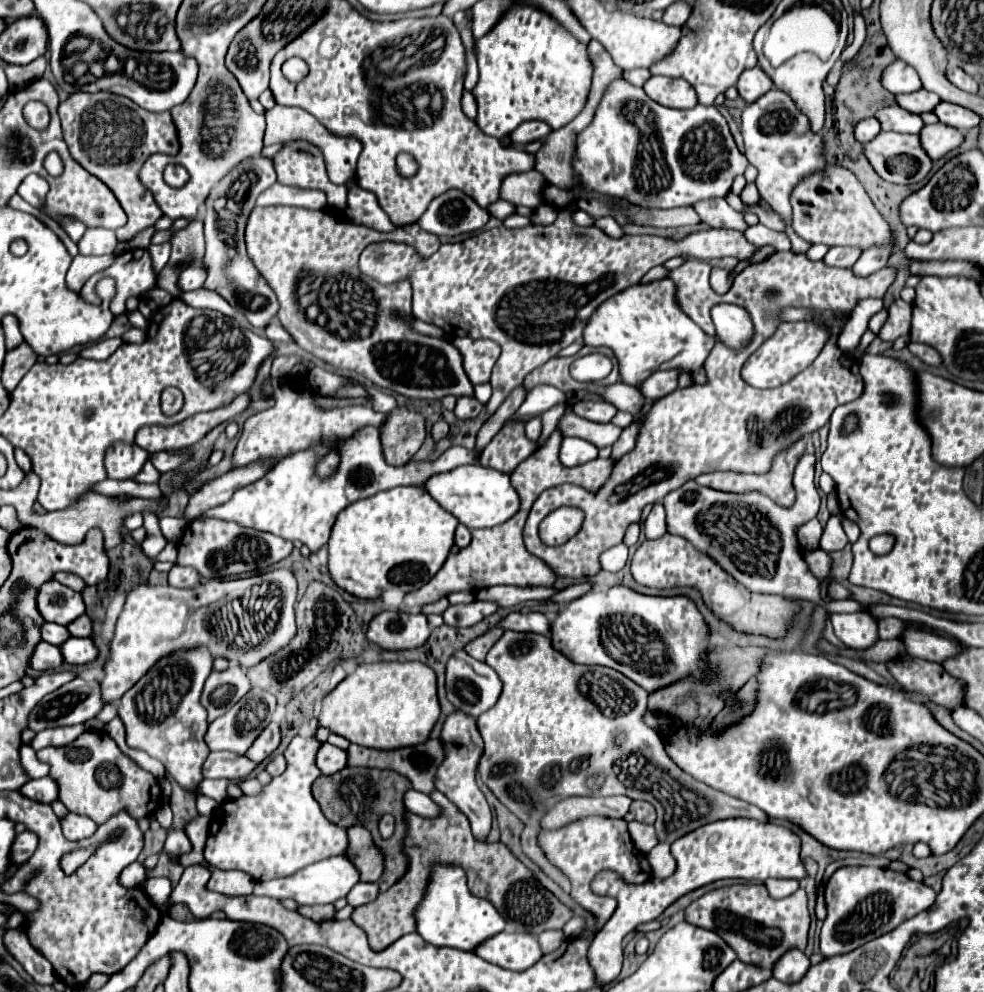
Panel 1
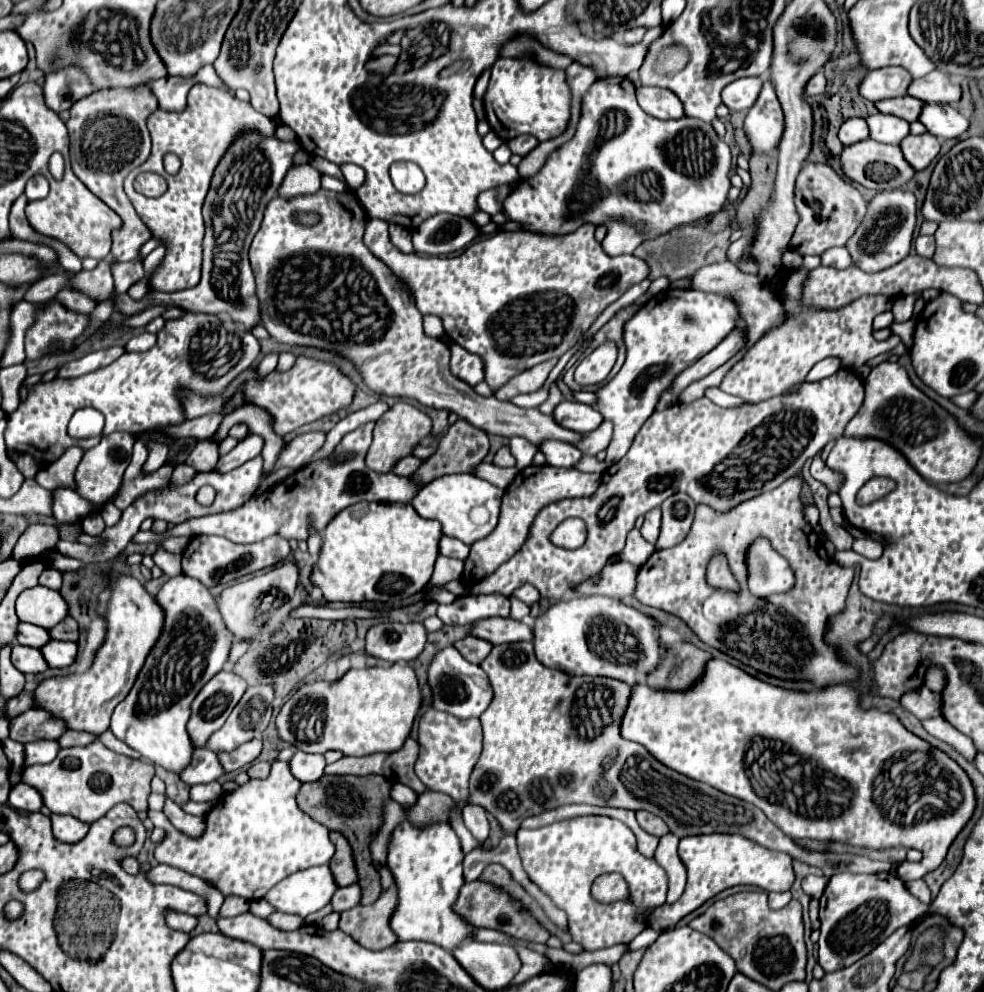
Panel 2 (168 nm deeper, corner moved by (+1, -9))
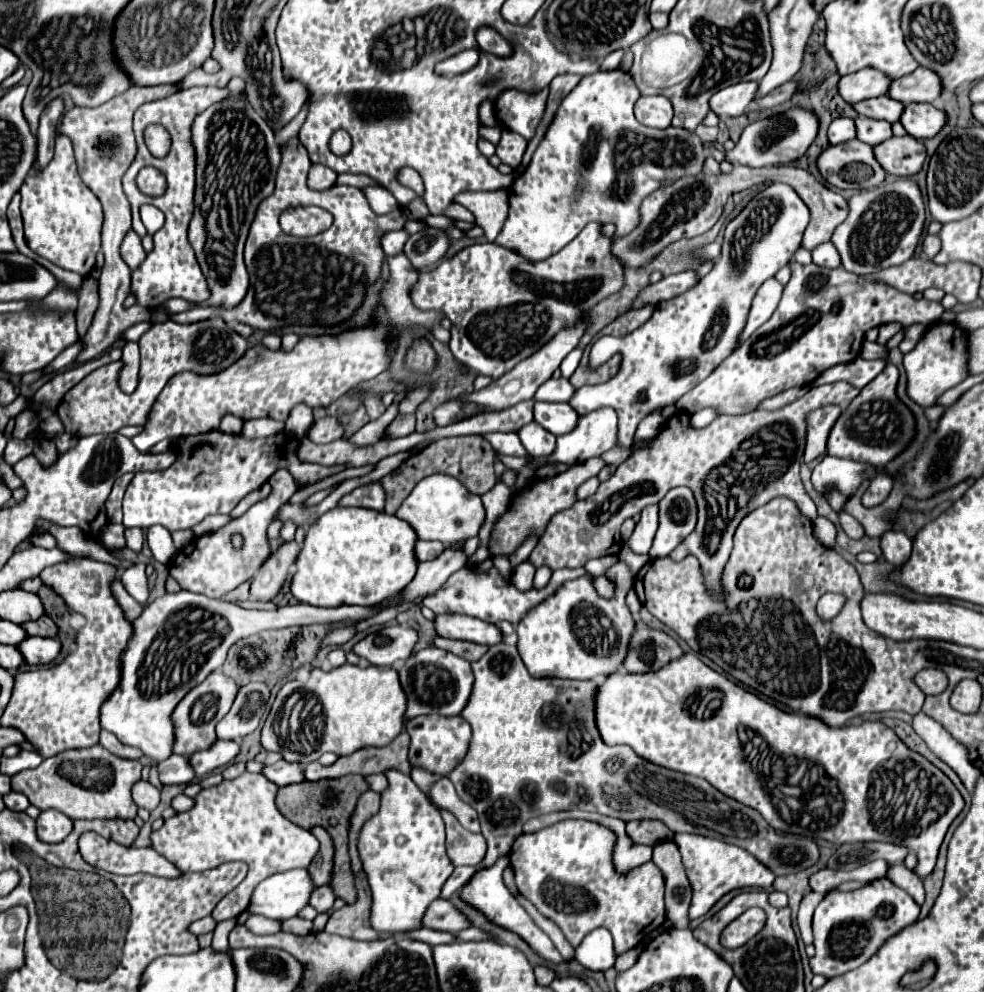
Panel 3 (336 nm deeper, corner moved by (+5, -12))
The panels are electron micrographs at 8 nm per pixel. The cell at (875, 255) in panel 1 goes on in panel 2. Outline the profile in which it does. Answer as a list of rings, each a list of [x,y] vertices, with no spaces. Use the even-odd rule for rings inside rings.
[[[907,189],[881,191],[867,203],[867,213],[857,231],[847,241],[847,251],[851,253],[853,265],[857,265],[865,273],[883,271],[901,259],[905,259],[911,251],[911,239],[917,225],[917,199]]]

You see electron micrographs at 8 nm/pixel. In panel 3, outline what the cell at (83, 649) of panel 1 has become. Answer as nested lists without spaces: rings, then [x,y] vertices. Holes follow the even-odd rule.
[[[29,636],[17,648],[21,650],[27,664],[43,666],[43,664],[51,664],[59,656],[61,642],[55,638],[33,638],[33,636]]]

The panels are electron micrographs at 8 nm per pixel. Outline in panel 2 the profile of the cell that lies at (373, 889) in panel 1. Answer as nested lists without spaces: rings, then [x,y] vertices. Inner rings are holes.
[[[353,883],[353,885],[347,885],[347,887],[339,887],[333,893],[331,907],[333,907],[333,911],[341,913],[341,911],[345,911],[349,907],[359,905],[359,899],[361,899],[361,889],[357,887],[357,883]]]

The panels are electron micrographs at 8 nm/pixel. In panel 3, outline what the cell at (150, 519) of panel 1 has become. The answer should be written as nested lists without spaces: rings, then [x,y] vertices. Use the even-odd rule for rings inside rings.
[[[138,563],[130,566],[123,572],[121,582],[125,586],[125,590],[141,604],[145,604],[147,596],[149,596],[149,588],[147,588],[147,575],[145,572],[146,565]]]

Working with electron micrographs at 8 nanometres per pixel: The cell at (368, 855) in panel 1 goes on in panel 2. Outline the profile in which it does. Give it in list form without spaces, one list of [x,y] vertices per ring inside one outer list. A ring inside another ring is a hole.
[[[331,831],[329,833],[333,845],[335,845],[335,855],[333,859],[329,861],[329,867],[331,867],[331,873],[333,873],[333,879],[339,887],[345,887],[345,885],[351,885],[353,881],[357,883],[357,871],[353,867],[353,855],[351,855],[351,847],[349,843],[345,841],[345,837],[337,831]]]

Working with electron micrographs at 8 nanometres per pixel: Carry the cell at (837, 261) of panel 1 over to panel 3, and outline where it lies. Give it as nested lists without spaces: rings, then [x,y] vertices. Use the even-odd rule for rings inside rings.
[[[831,242],[817,246],[811,254],[813,254],[813,262],[817,266],[825,266],[825,268],[839,268],[841,266],[841,258],[837,254],[837,248]]]

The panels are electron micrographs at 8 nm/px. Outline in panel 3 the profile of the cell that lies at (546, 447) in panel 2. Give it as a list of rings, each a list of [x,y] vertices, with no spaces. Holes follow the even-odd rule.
[[[531,422],[525,428],[521,428],[519,432],[521,444],[525,446],[525,450],[529,452],[529,456],[533,458],[541,458],[541,456],[549,456],[553,454],[555,448],[555,436],[549,434],[545,428],[541,428],[539,424]]]

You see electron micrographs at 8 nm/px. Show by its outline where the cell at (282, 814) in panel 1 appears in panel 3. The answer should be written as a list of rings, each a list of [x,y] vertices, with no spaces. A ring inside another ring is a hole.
[[[245,772],[235,780],[223,780],[219,786],[201,790],[191,810],[165,820],[165,824],[151,834],[151,846],[181,872],[209,870],[233,860],[241,860],[249,866],[245,880],[213,910],[211,916],[217,922],[239,916],[249,906],[259,882],[285,870],[309,868],[309,862],[313,862],[319,852],[317,838],[277,810],[277,790],[277,784],[269,782],[263,774]]]

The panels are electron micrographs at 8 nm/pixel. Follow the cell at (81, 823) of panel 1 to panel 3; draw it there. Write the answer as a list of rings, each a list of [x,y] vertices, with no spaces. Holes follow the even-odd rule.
[[[45,810],[37,818],[37,836],[43,842],[61,842],[73,832],[73,820],[57,810]]]

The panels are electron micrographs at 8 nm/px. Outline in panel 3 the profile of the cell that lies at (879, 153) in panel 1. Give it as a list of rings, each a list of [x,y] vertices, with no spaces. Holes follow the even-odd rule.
[[[857,138],[829,146],[817,160],[821,174],[837,188],[863,190],[885,182],[883,166],[873,158],[873,146]]]

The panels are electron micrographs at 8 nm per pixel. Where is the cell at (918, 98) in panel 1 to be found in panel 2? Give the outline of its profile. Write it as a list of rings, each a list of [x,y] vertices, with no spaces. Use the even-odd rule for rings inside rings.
[[[895,97],[895,99],[881,99],[875,101],[875,107],[879,109],[879,113],[887,113],[887,115],[895,115],[901,117],[905,121],[917,121],[917,115],[921,113],[921,107],[925,103],[921,103],[919,99],[913,97]]]

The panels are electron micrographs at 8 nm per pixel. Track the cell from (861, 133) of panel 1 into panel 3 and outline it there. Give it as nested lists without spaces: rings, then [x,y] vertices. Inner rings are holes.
[[[837,118],[829,126],[829,142],[841,144],[855,138],[855,122],[851,118]]]

